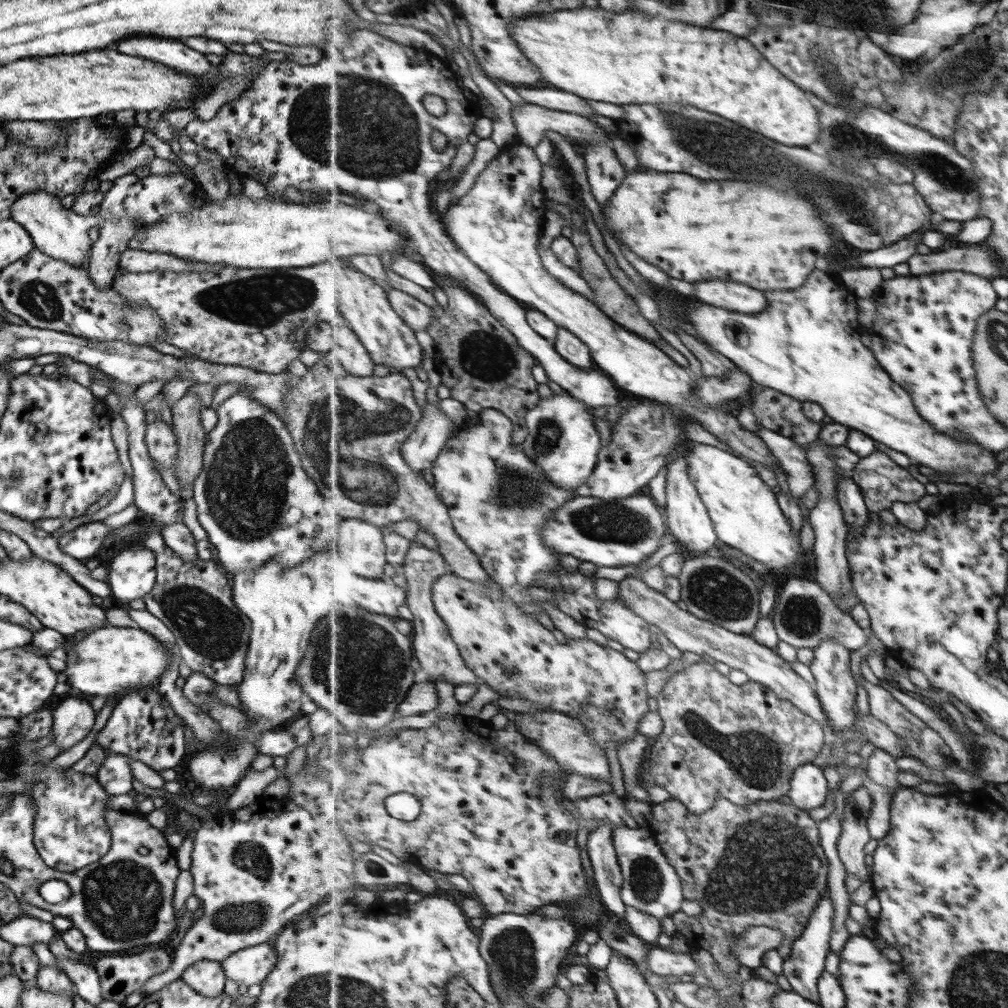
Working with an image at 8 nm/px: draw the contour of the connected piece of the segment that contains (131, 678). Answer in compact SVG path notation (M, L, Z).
M107 625L106 627L101 627L99 630L93 630L93 632L88 632L87 636L79 642L79 644L73 644L66 653L66 662L65 669L62 673L66 676L65 681L70 688L77 688L80 693L84 693L85 695L92 694L95 696L111 696L115 694L125 694L125 692L132 692L133 690L138 690L139 688L144 688L144 686L155 687L158 683L158 680L161 678L163 671L166 669L168 665L168 652L166 648L159 642L152 634L145 632L143 629L137 628L119 628Z

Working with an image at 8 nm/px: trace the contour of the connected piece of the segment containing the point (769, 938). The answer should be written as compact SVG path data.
M768 926L749 927L741 936L740 941L733 945L733 952L739 963L750 970L762 967L762 959L767 952L778 949L784 934L776 928Z

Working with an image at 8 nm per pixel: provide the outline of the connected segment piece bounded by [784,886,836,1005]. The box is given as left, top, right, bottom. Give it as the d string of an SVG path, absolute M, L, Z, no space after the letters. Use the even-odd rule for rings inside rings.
M827 886L827 893L822 895L820 904L818 904L816 912L813 913L808 928L794 942L793 953L784 962L784 976L789 980L792 990L815 1004L822 1005L818 982L823 972L825 972L825 958L827 958L829 951L832 950L830 940L834 927L835 913L835 905L833 899L831 899L831 889Z

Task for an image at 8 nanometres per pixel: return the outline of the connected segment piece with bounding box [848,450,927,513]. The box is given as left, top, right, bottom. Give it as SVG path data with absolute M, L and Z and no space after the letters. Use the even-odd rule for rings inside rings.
M875 450L871 456L861 458L856 468L848 473L850 478L855 480L855 483L861 487L863 496L866 500L868 508L877 513L882 510L892 510L894 502L919 502L927 490L925 486L911 477L909 470L904 466L899 466L886 452Z

